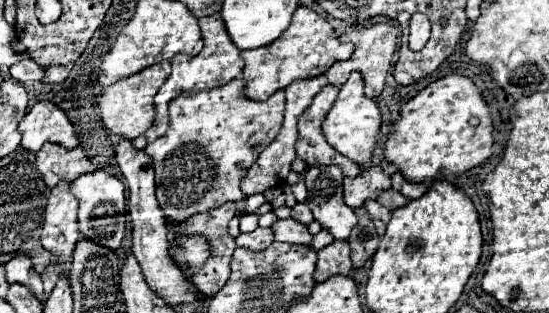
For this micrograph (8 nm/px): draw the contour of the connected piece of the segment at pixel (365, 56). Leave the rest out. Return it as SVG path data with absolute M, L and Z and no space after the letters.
M377 23L373 27L363 27L363 29L353 29L353 31L343 33L341 41L351 41L355 45L355 51L353 51L351 59L337 61L329 67L329 71L325 73L327 81L331 85L341 87L349 79L351 71L359 71L363 75L363 81L365 81L365 95L367 97L377 97L385 87L385 75L391 67L391 57L395 53L397 39L399 39L399 29L393 27L393 25L387 25L387 23Z

